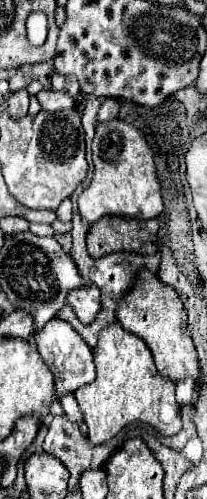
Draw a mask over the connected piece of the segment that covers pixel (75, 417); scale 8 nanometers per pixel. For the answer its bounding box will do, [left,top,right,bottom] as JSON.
[59,394,85,426]

